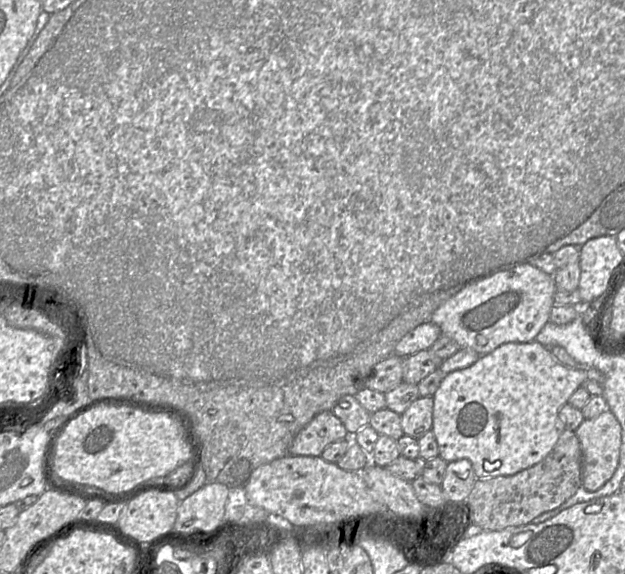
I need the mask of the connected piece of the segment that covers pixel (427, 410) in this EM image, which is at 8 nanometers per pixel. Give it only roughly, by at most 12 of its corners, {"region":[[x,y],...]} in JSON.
{"region":[[419,397],[401,415],[416,440],[432,429],[433,397]]}

